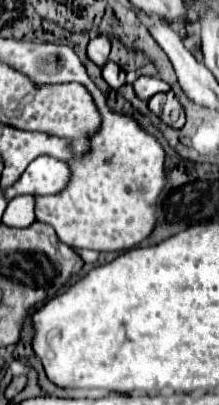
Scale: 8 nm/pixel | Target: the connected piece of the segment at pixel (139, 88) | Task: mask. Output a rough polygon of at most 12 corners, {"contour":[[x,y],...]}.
{"contour":[[140,76],[132,86],[140,100],[170,90],[156,76]]}

